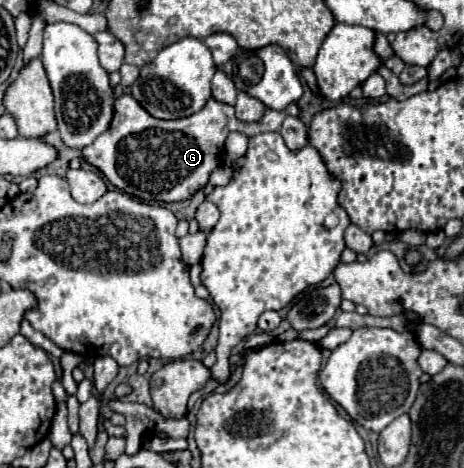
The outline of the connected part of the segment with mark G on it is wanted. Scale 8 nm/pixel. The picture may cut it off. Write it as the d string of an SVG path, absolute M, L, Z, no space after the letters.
M122 94L114 100L114 116L92 146L88 146L88 164L96 166L108 182L112 182L122 192L140 198L144 202L180 202L188 200L196 190L200 190L210 172L218 164L220 150L230 132L240 130L246 136L256 136L260 132L280 130L284 116L298 116L298 106L290 104L284 110L266 110L264 118L252 124L236 120L234 108L218 100L208 100L206 106L186 118L178 120L156 120L148 116L132 96Z

